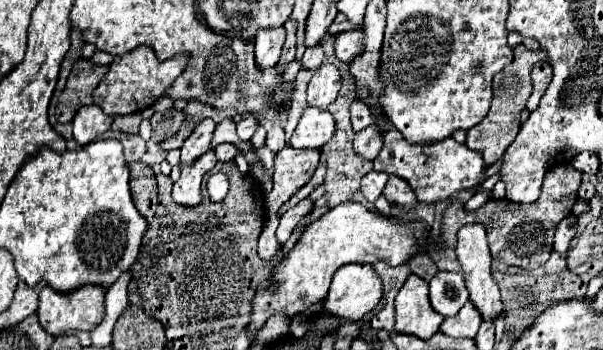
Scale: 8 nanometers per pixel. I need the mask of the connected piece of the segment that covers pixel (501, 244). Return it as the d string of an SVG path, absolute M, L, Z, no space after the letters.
M563 164L557 168L551 168L545 174L543 192L537 202L533 204L515 204L511 200L495 200L491 198L485 202L479 210L467 212L463 202L451 202L445 208L443 224L441 224L441 242L449 248L455 248L457 232L465 224L483 224L489 240L489 250L495 260L507 264L507 266L519 266L525 270L533 270L549 260L549 254L553 250L553 234L557 224L571 214L573 204L577 202L577 190L581 184L581 172L575 170L571 164Z

